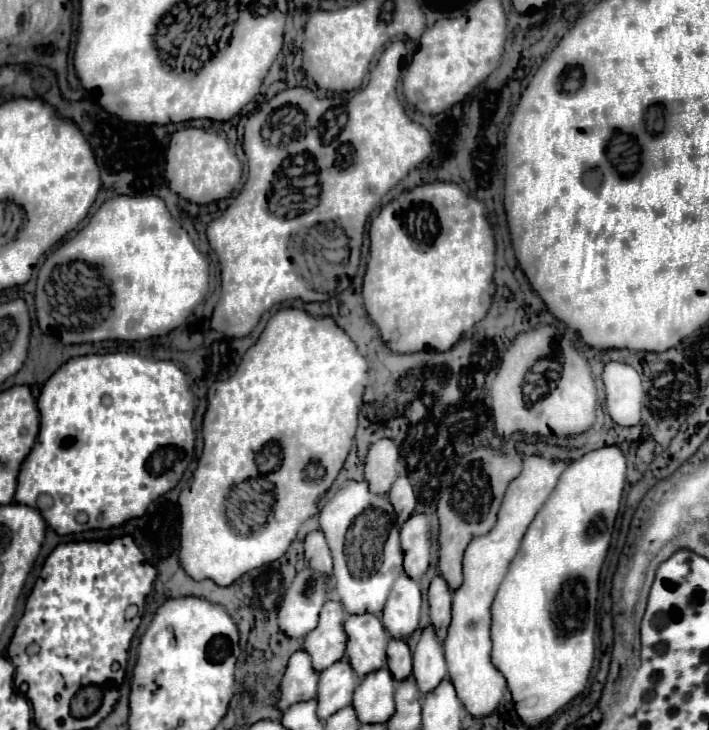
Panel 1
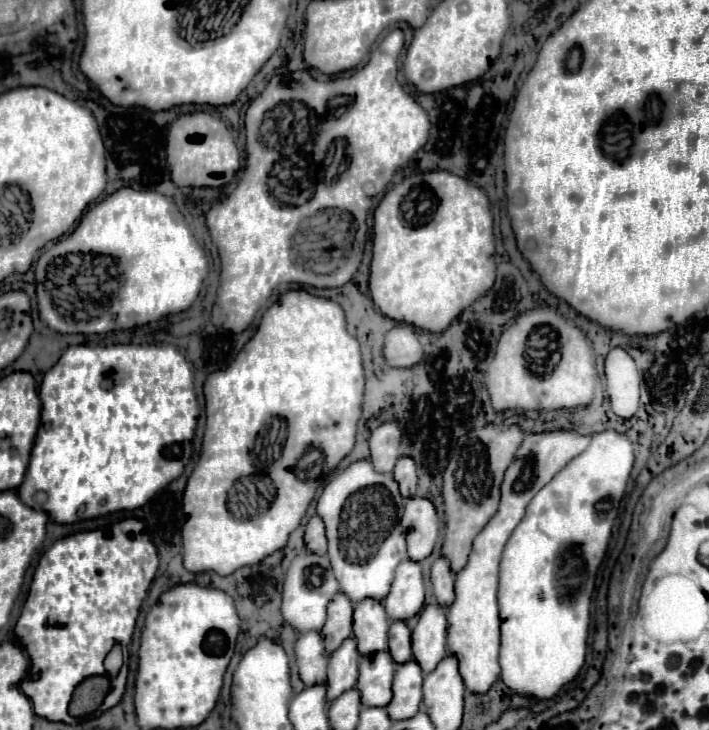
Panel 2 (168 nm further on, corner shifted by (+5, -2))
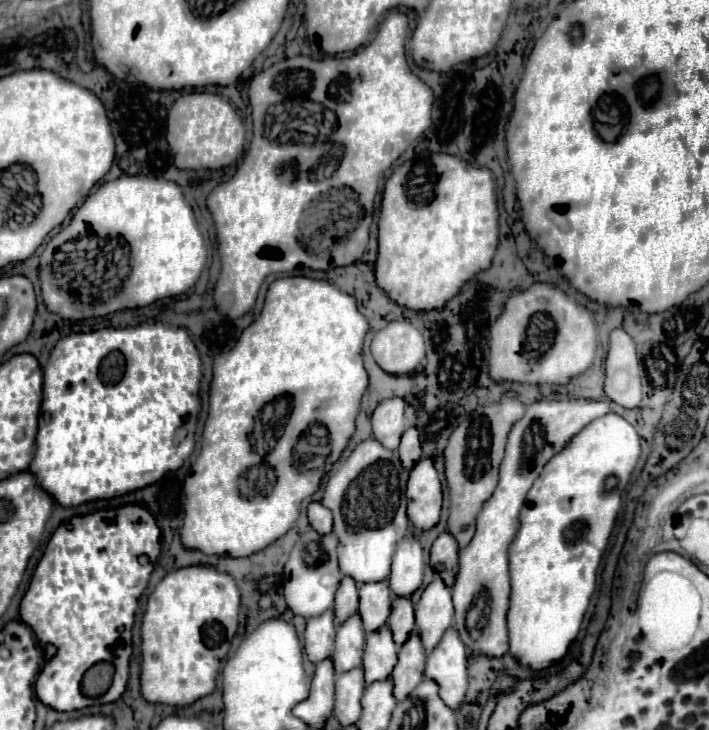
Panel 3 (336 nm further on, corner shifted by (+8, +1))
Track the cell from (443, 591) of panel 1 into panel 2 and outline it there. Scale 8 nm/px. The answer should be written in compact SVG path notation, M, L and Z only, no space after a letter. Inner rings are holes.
M439 557L433 567L431 567L431 583L433 583L433 593L437 599L437 605L441 607L449 607L455 599L453 593L453 585L455 585L455 575L449 569L447 559Z

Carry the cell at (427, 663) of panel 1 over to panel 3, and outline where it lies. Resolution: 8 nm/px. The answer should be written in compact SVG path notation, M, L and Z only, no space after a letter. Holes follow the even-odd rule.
M436 576L422 592L422 598L416 604L416 630L420 632L422 644L426 652L440 642L440 636L446 628L452 626L454 606L452 606L452 590L444 584L440 576Z

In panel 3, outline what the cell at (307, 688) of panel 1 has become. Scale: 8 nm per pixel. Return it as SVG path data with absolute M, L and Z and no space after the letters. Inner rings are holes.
M328 608L324 614L314 616L308 620L304 632L304 648L312 662L324 660L324 656L332 654L336 636L336 622L334 622L334 608Z

